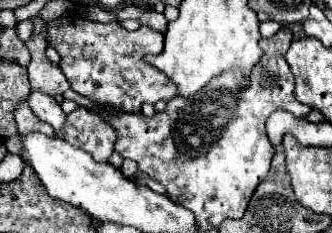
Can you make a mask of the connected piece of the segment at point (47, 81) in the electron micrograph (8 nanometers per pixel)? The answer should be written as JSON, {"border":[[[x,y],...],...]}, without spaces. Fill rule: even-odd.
{"border":[[[32,34],[30,40],[25,44],[30,50],[30,56],[32,56],[32,60],[30,60],[26,68],[27,74],[30,76],[30,88],[38,90],[38,92],[44,92],[48,96],[64,94],[70,88],[70,84],[64,78],[60,66],[52,64],[46,58],[46,54],[44,54],[44,50],[46,50],[44,38],[38,36],[38,34]]]}

